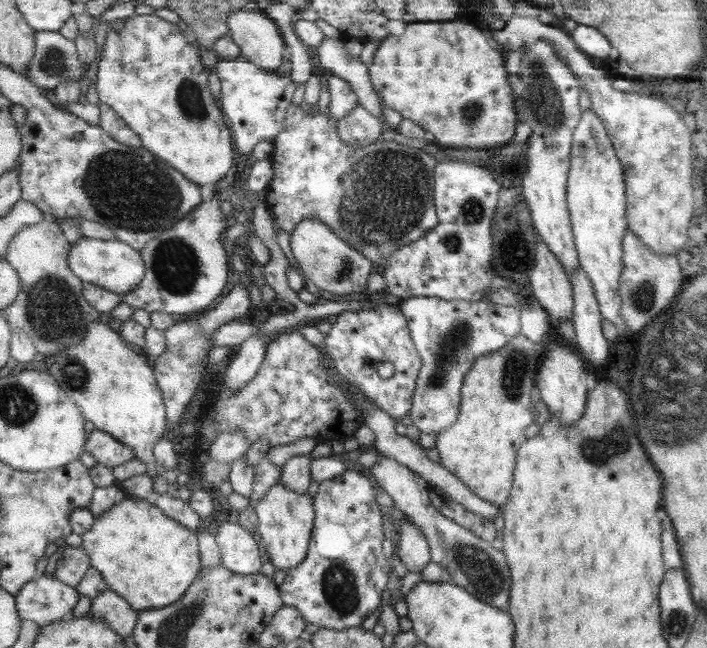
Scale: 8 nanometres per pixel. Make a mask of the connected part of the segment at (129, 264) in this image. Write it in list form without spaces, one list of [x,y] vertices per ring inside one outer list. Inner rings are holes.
[[[83,237],[80,241],[71,244],[68,261],[72,271],[84,283],[90,282],[120,295],[135,290],[142,283],[147,270],[144,257],[140,251],[117,238],[101,240]]]

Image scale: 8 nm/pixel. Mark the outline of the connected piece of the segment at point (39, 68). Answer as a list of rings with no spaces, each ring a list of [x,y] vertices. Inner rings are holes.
[[[37,31],[36,53],[25,75],[42,89],[53,90],[71,79],[79,83],[87,81],[87,67],[80,59],[73,39],[67,39],[59,32]]]

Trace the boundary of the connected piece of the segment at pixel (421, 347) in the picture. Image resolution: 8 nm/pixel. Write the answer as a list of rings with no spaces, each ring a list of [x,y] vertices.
[[[413,297],[400,301],[411,328],[411,335],[422,358],[420,376],[408,422],[421,434],[444,433],[457,421],[463,378],[475,358],[500,351],[520,334],[519,312],[525,307],[501,306],[489,301],[445,300],[437,297]]]

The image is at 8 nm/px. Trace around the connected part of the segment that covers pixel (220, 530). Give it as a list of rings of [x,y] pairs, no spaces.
[[[233,518],[214,529],[215,538],[222,552],[222,562],[229,570],[249,576],[259,573],[263,556],[259,550],[259,541],[253,534]]]

